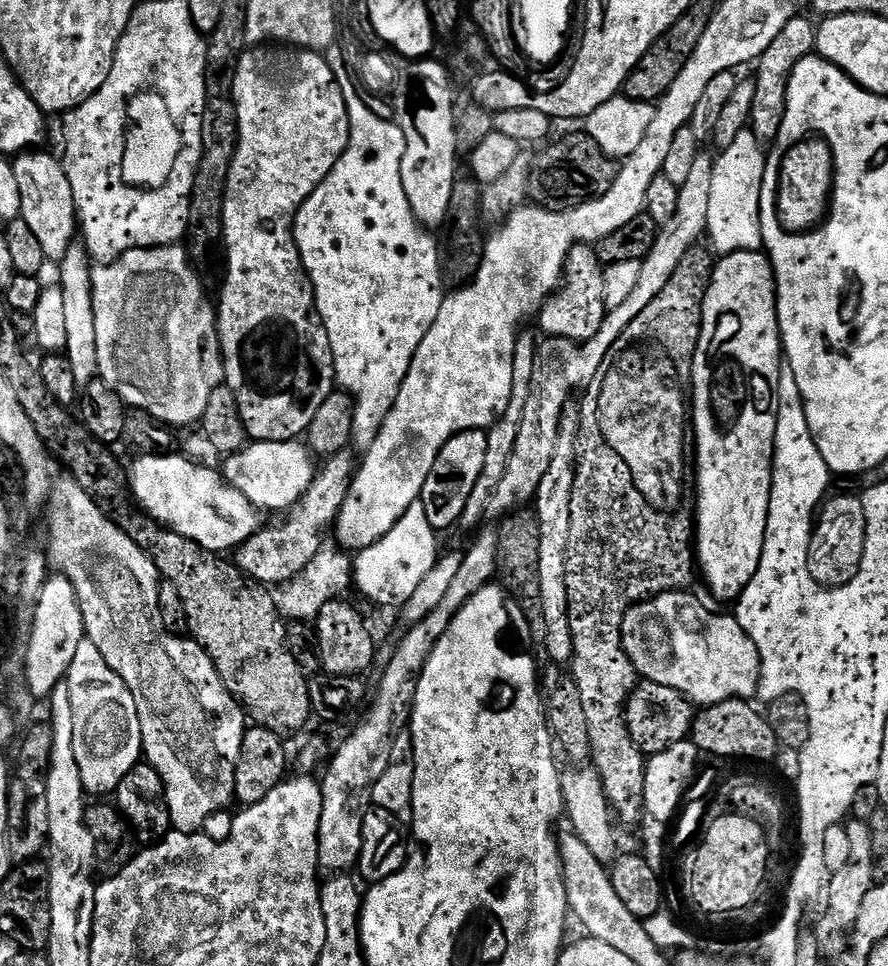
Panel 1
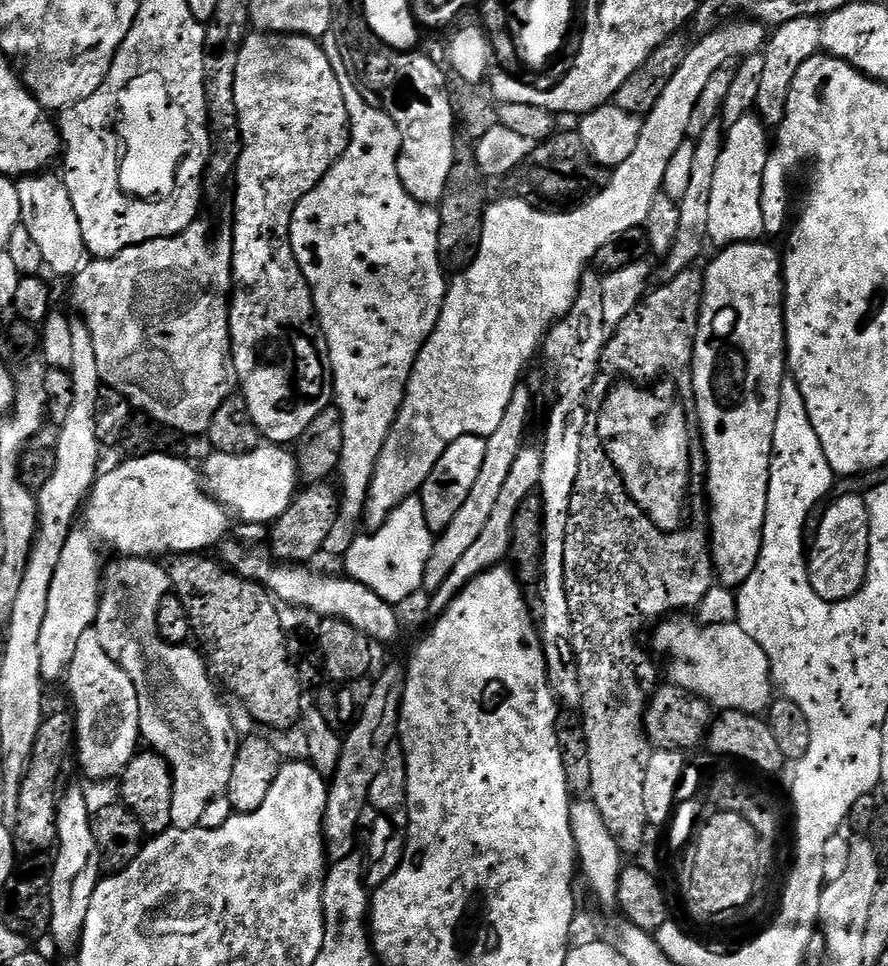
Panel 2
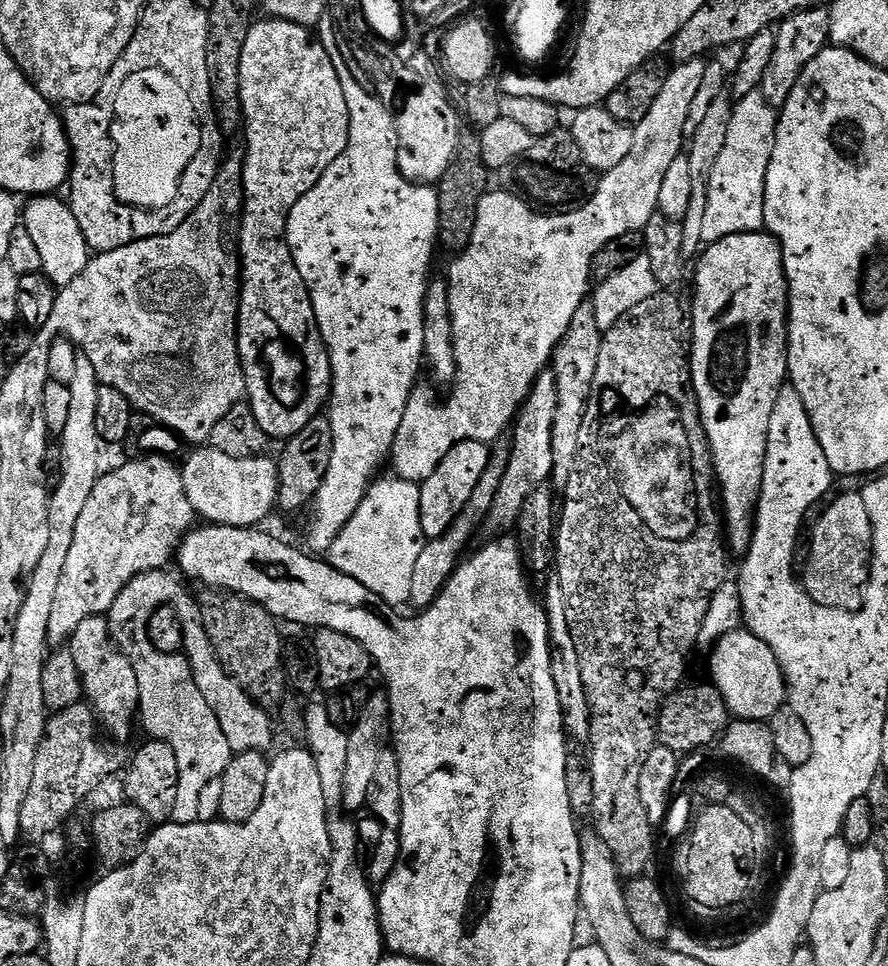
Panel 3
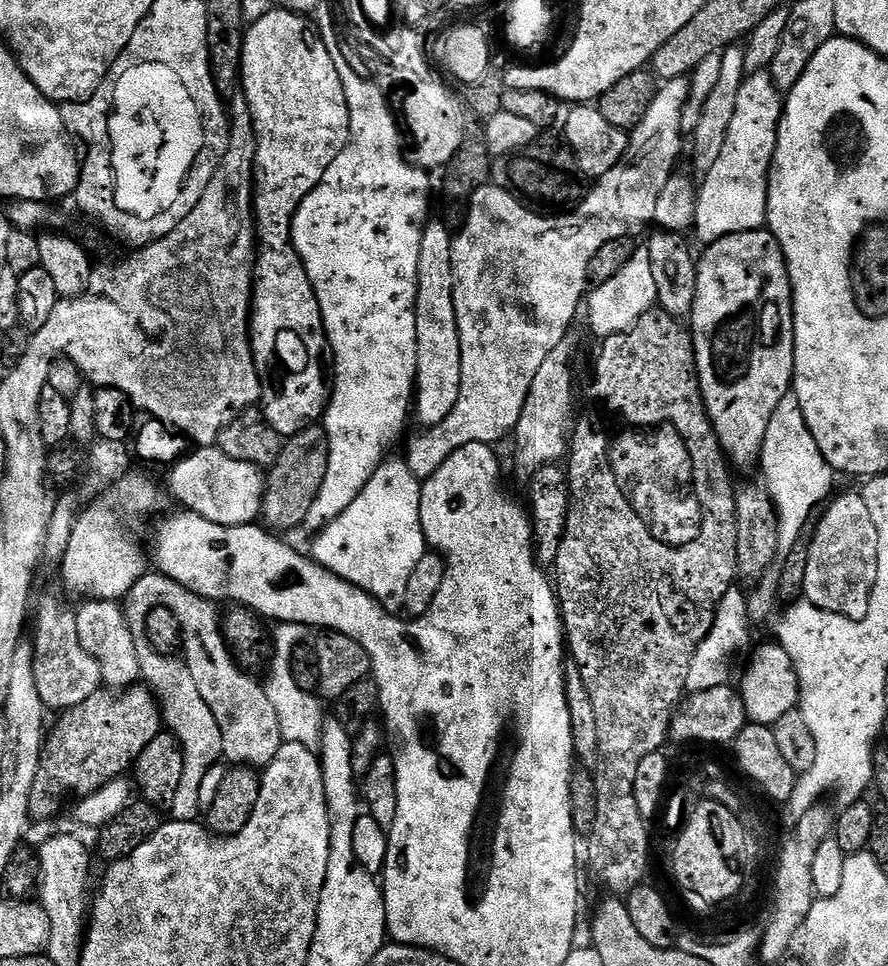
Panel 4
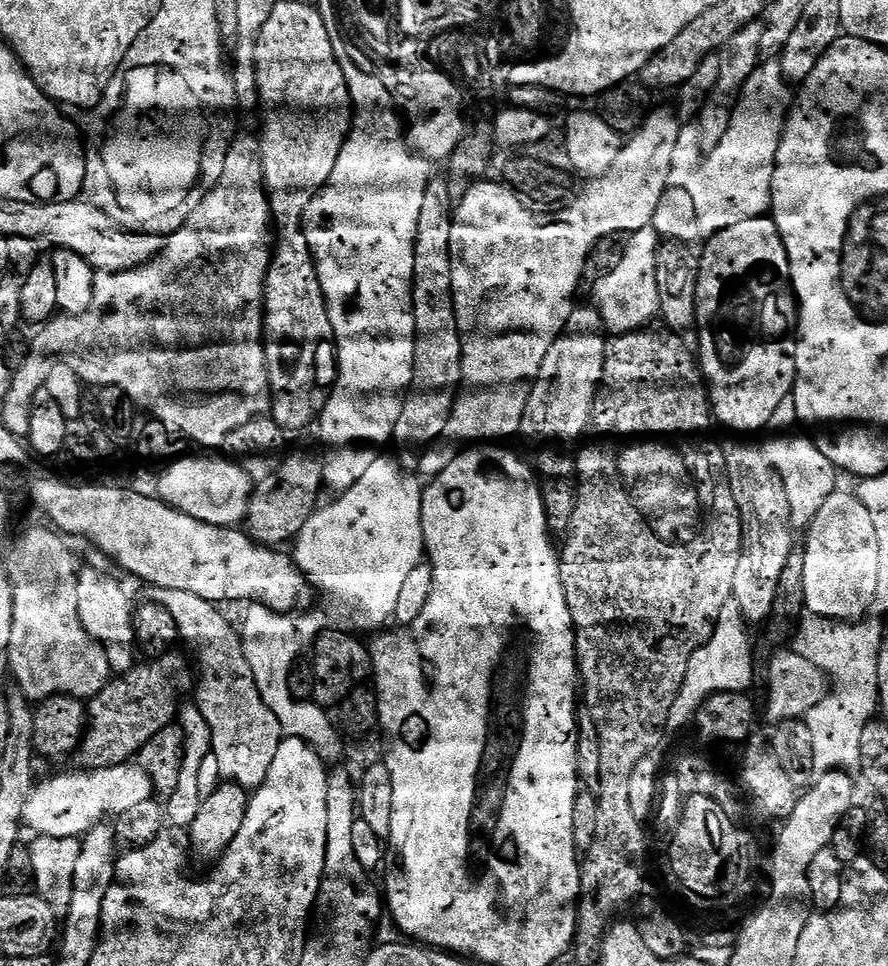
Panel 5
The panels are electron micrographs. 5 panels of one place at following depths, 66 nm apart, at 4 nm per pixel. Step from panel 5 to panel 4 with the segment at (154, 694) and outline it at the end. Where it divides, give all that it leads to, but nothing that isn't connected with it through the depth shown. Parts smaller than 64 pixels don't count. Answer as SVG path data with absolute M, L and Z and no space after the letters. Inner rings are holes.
M133 686L127 690L116 690L110 693L101 690L90 694L86 702L59 713L60 721L51 725L47 733L44 749L38 762L38 778L34 778L34 790L30 790L29 817L33 821L48 820L64 804L67 796L83 798L105 787L112 780L119 780L124 771L135 765L136 759L154 742L154 738L162 731L160 705L155 696L144 686Z

